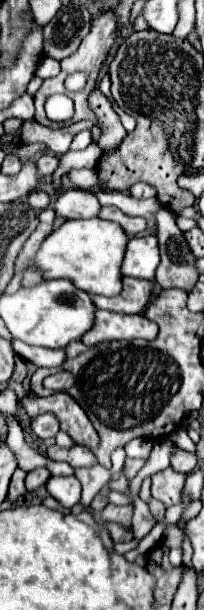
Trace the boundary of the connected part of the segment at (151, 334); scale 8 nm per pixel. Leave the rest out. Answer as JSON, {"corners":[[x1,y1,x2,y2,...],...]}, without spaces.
{"corners":[[95,310,95,324,83,334,81,342,87,346,105,340,153,340,157,336,157,324,147,320,143,314,117,314,109,310]]}

